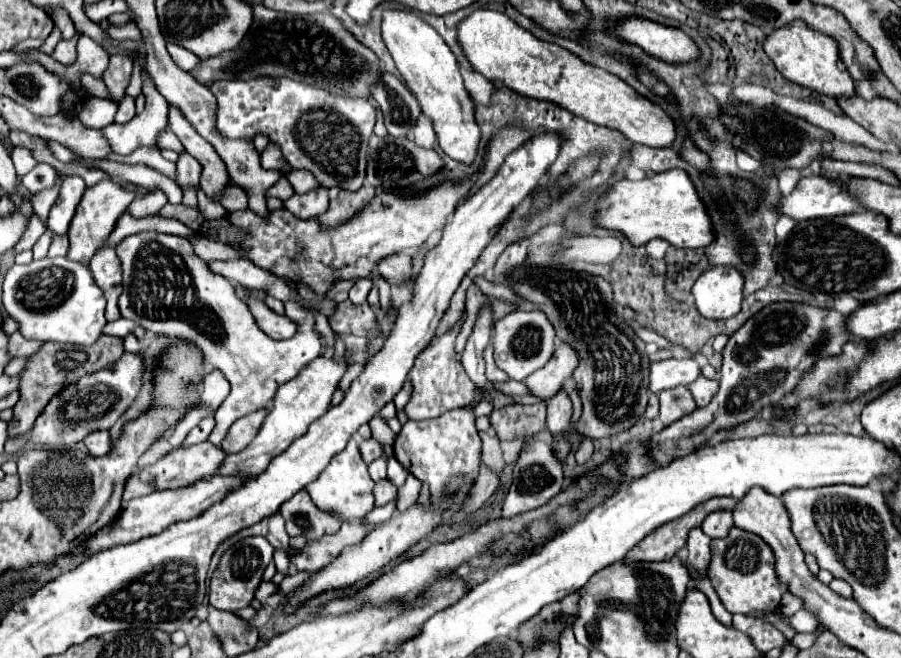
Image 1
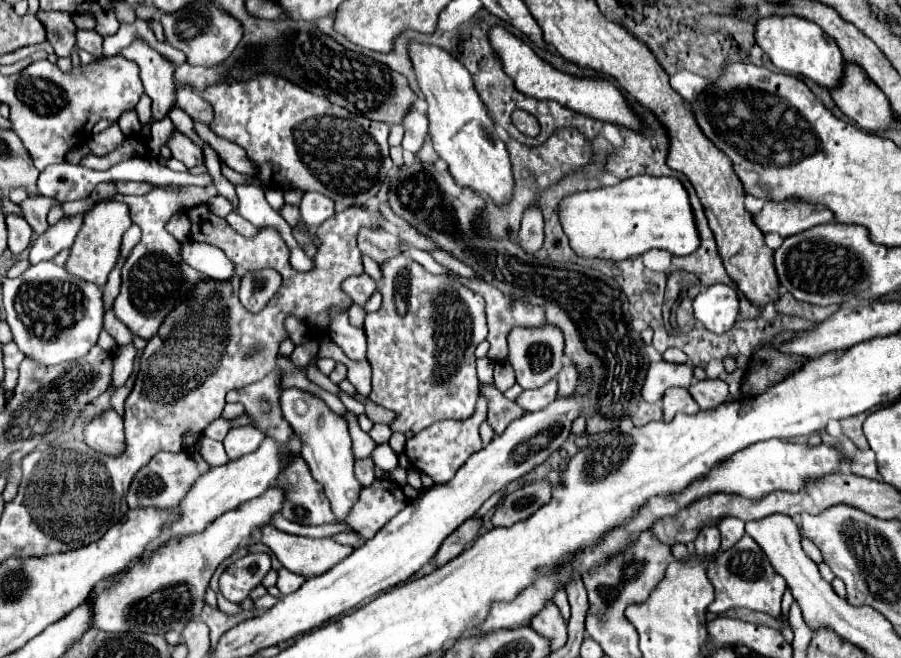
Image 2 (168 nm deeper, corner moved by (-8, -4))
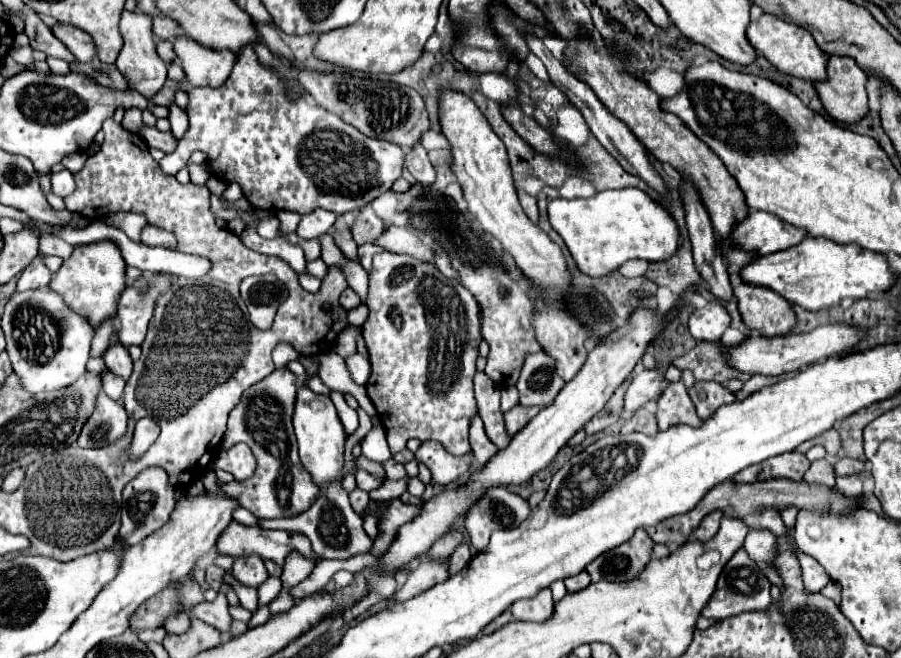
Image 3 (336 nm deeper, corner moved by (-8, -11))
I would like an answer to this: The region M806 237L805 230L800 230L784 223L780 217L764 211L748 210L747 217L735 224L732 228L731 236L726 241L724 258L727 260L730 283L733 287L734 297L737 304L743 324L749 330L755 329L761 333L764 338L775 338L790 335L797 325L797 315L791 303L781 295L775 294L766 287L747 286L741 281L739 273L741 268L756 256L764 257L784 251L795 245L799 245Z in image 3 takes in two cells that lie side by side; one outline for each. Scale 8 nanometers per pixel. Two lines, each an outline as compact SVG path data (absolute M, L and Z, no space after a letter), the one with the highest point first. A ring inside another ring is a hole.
M749 209L747 217L732 228L726 245L744 254L764 257L799 245L805 237L805 230L784 223L780 217Z
M730 246L725 247L724 258L727 260L730 283L733 287L734 297L737 298L743 324L749 330L755 329L759 331L764 338L771 339L790 335L797 325L797 315L792 304L766 287L747 286L746 283L741 281L739 276L741 268L752 261L754 257L756 257L756 254L744 254L744 252L738 252L738 250L734 250Z

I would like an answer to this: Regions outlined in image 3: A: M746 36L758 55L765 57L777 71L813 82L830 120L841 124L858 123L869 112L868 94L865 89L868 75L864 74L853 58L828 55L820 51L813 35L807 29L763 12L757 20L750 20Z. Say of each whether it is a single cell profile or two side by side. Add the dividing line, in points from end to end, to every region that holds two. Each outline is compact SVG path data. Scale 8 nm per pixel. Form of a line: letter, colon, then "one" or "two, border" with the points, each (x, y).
A: two, border (828, 55), (826, 58), (825, 76), (813, 82)

